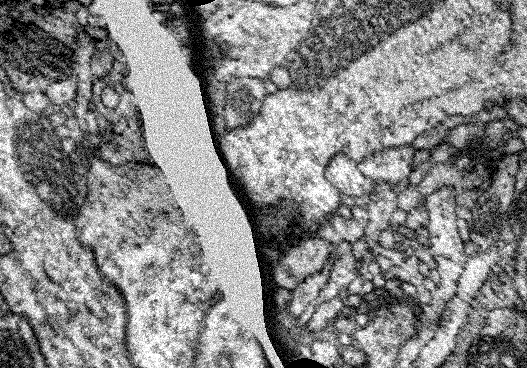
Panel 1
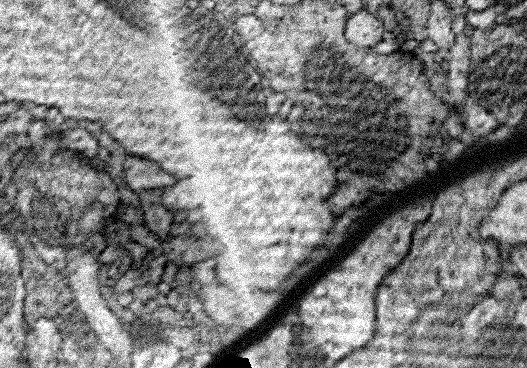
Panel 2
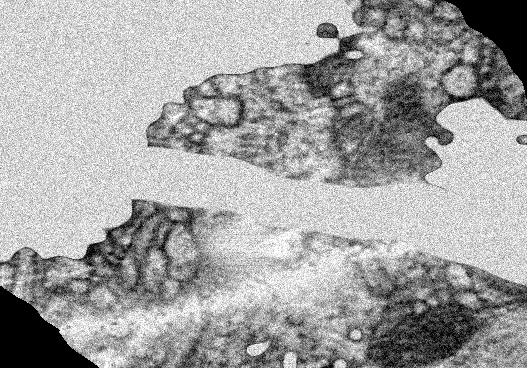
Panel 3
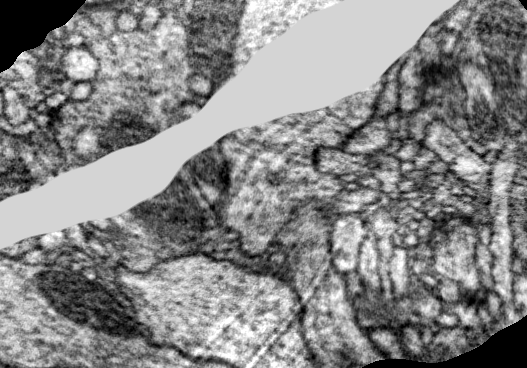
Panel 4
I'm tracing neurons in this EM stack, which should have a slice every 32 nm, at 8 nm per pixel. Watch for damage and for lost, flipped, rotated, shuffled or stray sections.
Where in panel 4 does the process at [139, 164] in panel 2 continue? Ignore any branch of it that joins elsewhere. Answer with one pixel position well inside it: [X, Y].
[370, 139]

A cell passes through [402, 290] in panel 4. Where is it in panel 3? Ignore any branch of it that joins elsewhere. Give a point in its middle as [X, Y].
[129, 273]

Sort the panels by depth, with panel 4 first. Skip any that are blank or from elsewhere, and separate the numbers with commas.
4, 1, 3, 2

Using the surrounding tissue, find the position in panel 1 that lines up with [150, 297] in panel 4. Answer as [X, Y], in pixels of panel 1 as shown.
[107, 193]

